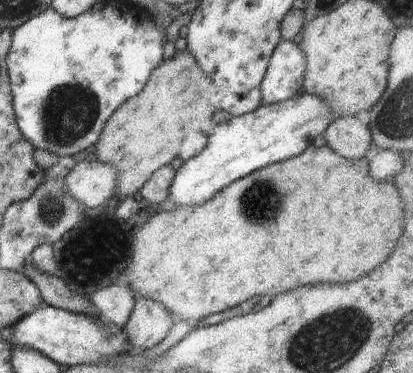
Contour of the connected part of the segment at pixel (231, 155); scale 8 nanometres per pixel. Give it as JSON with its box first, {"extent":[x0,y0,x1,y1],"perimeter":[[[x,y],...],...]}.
{"extent":[168,91,332,206],"perimeter":[[[303,91],[294,97],[276,104],[263,104],[252,113],[230,117],[228,121],[217,124],[214,133],[208,136],[206,147],[196,157],[184,161],[176,171],[176,177],[170,187],[168,201],[176,206],[200,205],[212,199],[216,193],[223,191],[233,181],[253,171],[260,170],[270,164],[282,162],[304,153],[308,145],[312,145],[319,135],[324,135],[332,120],[332,107],[318,95],[310,95]]]}

